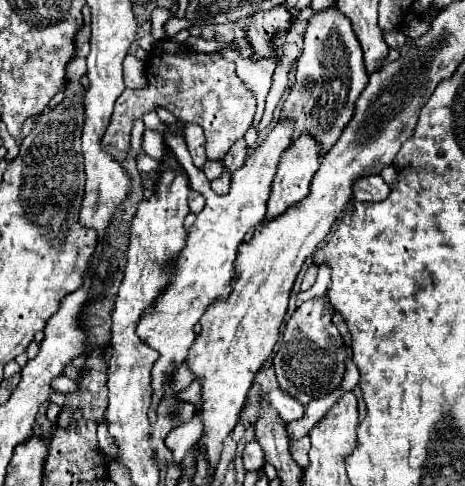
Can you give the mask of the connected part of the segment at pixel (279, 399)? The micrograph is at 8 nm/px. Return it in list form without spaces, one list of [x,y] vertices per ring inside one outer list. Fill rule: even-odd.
[[[276,388],[276,390],[268,392],[268,398],[270,398],[272,408],[276,408],[276,410],[278,410],[278,414],[282,416],[282,420],[284,420],[286,424],[288,424],[288,422],[292,422],[292,420],[302,418],[302,414],[304,414],[302,404],[300,404],[298,400],[290,398],[288,394],[284,394],[280,388]]]

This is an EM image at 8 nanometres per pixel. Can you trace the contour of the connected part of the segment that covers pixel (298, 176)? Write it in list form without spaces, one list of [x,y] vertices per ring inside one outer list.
[[[300,134],[282,154],[278,172],[272,182],[272,196],[268,200],[266,220],[280,216],[290,206],[306,198],[310,180],[320,166],[320,146],[308,134]]]

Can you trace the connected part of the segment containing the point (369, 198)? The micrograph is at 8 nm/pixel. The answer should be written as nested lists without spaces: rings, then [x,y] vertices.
[[[366,176],[366,178],[358,178],[356,186],[354,186],[354,200],[358,202],[380,202],[390,194],[388,184],[380,178],[380,176]]]

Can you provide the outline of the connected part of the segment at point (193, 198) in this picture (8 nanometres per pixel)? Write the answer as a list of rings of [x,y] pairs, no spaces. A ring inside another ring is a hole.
[[[191,190],[188,196],[188,206],[190,206],[190,212],[192,212],[192,214],[198,214],[198,212],[202,210],[202,206],[205,206],[204,196]]]

